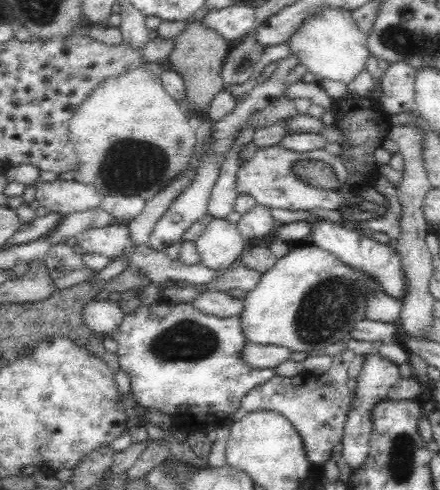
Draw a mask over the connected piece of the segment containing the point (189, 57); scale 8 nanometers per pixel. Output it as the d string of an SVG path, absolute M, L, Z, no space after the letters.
M200 20L189 22L187 27L173 38L175 47L168 56L168 66L177 71L184 80L184 102L188 106L188 114L197 122L207 119L211 100L216 94L228 88L221 79L223 62L229 54L229 42L223 40L212 30L207 30Z

